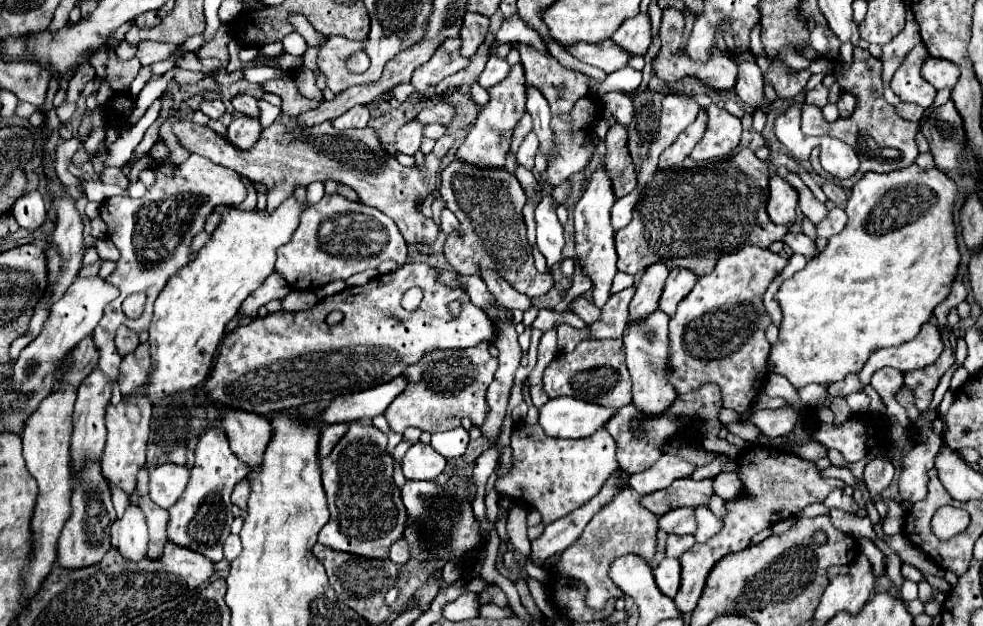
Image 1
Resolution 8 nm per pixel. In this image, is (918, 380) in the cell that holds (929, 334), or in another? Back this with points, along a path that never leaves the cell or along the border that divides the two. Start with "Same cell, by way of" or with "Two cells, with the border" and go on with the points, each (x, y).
Two cells, with the border (902, 375), (908, 371), (924, 369), (924, 367), (932, 365), (933, 362), (940, 358), (944, 350), (942, 328)

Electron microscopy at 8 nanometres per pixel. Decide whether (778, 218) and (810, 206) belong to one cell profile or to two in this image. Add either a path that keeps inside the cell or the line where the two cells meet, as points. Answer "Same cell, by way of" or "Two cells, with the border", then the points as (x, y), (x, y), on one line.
Two cells, with the border (772, 173), (782, 177), (784, 181), (787, 181), (799, 193), (799, 213)

